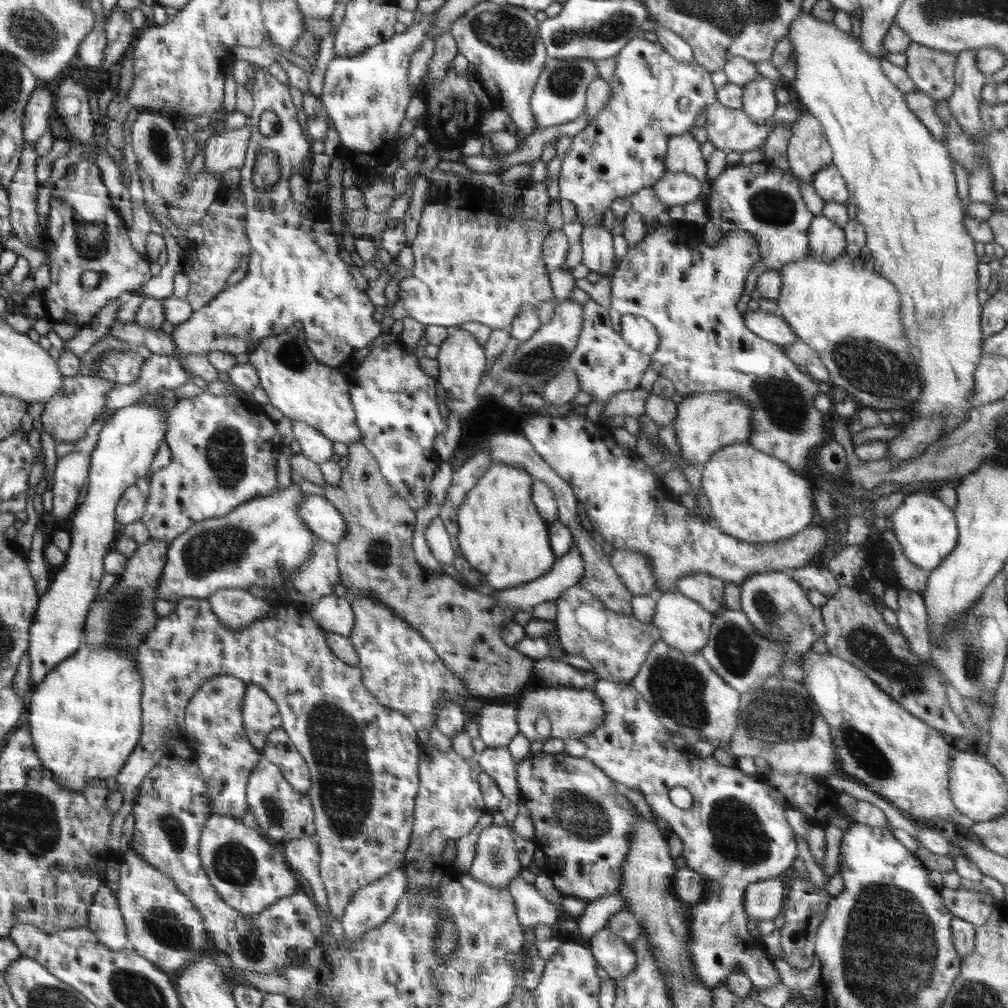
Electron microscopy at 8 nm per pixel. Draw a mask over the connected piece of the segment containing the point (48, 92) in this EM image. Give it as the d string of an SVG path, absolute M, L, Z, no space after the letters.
M46 83L39 86L28 102L23 120L25 142L34 145L36 140L49 130L49 116L54 109L55 90Z

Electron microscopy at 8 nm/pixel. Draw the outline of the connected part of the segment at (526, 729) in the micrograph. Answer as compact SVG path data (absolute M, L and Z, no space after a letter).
M540 687L520 693L516 708L519 734L531 742L545 743L552 738L562 738L565 742L580 739L605 723L605 704L590 688Z

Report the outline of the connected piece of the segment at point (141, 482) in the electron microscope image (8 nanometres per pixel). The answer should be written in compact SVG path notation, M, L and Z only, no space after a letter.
M145 477L139 478L136 484L126 488L116 505L116 522L127 525L140 521L148 495L149 480Z

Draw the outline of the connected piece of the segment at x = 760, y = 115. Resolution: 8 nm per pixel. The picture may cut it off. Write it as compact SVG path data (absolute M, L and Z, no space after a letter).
M759 74L752 82L744 84L741 109L756 124L766 124L773 118L774 111L779 105L776 99L776 88L780 83L774 83L767 77Z

